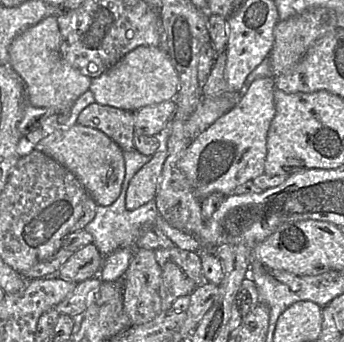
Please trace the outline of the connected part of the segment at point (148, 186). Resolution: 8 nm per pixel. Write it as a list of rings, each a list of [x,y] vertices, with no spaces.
[[[169,122],[160,136],[160,146],[150,160],[132,177],[126,190],[125,207],[136,210],[155,197],[159,188],[162,168],[167,157],[166,139],[169,135]]]

